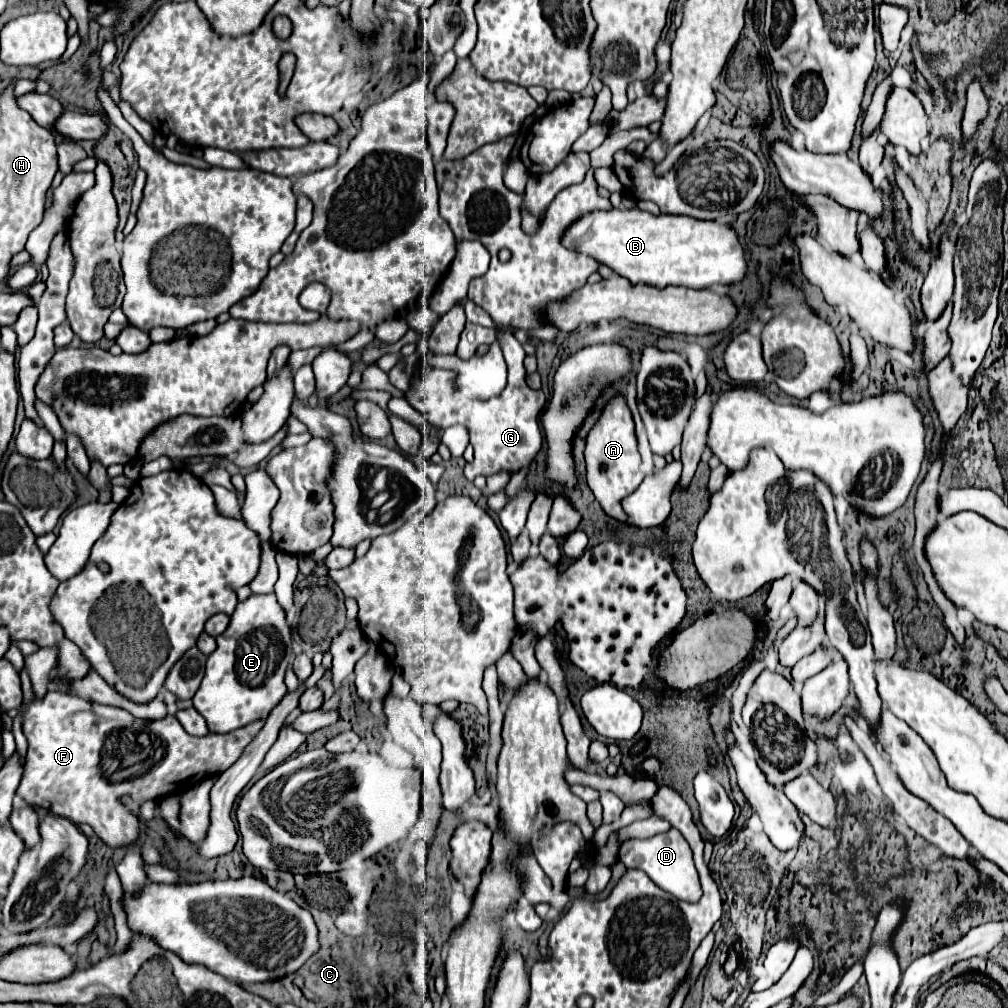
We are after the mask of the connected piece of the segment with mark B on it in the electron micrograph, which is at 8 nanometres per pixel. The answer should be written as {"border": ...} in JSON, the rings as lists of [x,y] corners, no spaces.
{"border":[[[614,208],[608,212],[590,212],[566,230],[564,246],[596,258],[600,264],[610,266],[614,272],[628,278],[632,284],[642,282],[658,288],[664,286],[710,288],[712,284],[730,286],[742,282],[748,276],[748,262],[744,260],[744,248],[740,244],[738,232],[730,224],[716,220],[696,220],[690,216],[672,216],[672,214],[654,216],[638,208],[632,210]]]}

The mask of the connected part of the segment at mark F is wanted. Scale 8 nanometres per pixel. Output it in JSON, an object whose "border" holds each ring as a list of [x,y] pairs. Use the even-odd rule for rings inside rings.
{"border":[[[48,692],[44,696],[44,700],[34,700],[30,704],[30,708],[26,710],[24,714],[24,736],[28,738],[28,756],[26,756],[26,770],[24,770],[24,778],[20,782],[20,788],[18,788],[14,800],[13,811],[16,808],[20,808],[22,802],[28,802],[28,804],[34,804],[34,806],[40,806],[40,808],[46,808],[50,810],[52,814],[58,814],[58,816],[66,816],[70,818],[72,822],[76,824],[90,824],[96,834],[110,846],[110,848],[126,848],[126,846],[132,846],[138,842],[140,838],[140,806],[142,802],[146,800],[156,800],[158,796],[164,798],[164,796],[170,796],[170,794],[180,794],[180,790],[184,792],[186,788],[190,788],[194,784],[194,780],[198,780],[200,776],[208,778],[208,776],[214,776],[214,774],[222,774],[224,770],[228,770],[242,754],[244,754],[244,748],[256,738],[256,734],[260,732],[264,720],[254,720],[252,724],[240,728],[240,730],[234,730],[234,732],[228,732],[228,734],[206,734],[204,738],[196,738],[196,736],[190,736],[182,724],[176,720],[176,716],[166,716],[166,718],[160,718],[160,720],[140,720],[136,716],[132,716],[130,712],[101,704],[88,702],[88,700],[78,698],[78,696],[72,696],[72,694],[60,694],[60,692]],[[124,796],[130,796],[132,798],[132,804],[126,806],[122,802]]]}

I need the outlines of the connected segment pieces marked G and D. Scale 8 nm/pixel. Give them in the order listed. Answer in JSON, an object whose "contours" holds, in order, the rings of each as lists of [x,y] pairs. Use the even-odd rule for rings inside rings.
{"contours":[[[[504,334],[502,340],[502,352],[508,364],[508,384],[504,388],[504,392],[500,396],[488,398],[488,400],[472,400],[472,398],[464,398],[460,396],[460,392],[456,392],[456,384],[452,384],[452,380],[456,378],[453,371],[430,368],[424,366],[421,368],[418,378],[412,382],[410,390],[406,392],[406,400],[434,426],[444,430],[455,423],[462,423],[468,426],[470,430],[470,444],[474,446],[474,462],[464,466],[464,476],[472,482],[476,476],[490,476],[496,474],[500,470],[520,470],[522,466],[528,466],[534,456],[538,454],[540,446],[542,446],[542,426],[540,426],[540,414],[544,412],[546,406],[546,394],[542,390],[532,390],[526,384],[526,370],[524,370],[524,348],[522,344],[514,338],[514,334]]],[[[676,828],[656,834],[652,838],[644,838],[644,840],[640,840],[640,838],[624,840],[624,844],[620,848],[620,860],[624,862],[626,868],[644,870],[662,890],[670,892],[678,900],[696,902],[702,896],[698,872],[696,872],[694,860],[692,860],[692,850],[688,848],[688,842],[684,840],[684,836],[680,836],[680,832],[676,832]]]]}

